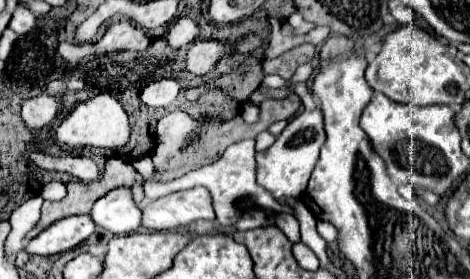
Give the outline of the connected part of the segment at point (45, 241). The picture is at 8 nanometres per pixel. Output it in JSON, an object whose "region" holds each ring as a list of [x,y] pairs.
{"region":[[[89,214],[79,216],[67,216],[55,224],[51,224],[47,230],[43,230],[39,236],[35,236],[27,244],[27,252],[51,256],[59,252],[67,252],[81,242],[85,242],[95,232],[95,222]]]}

